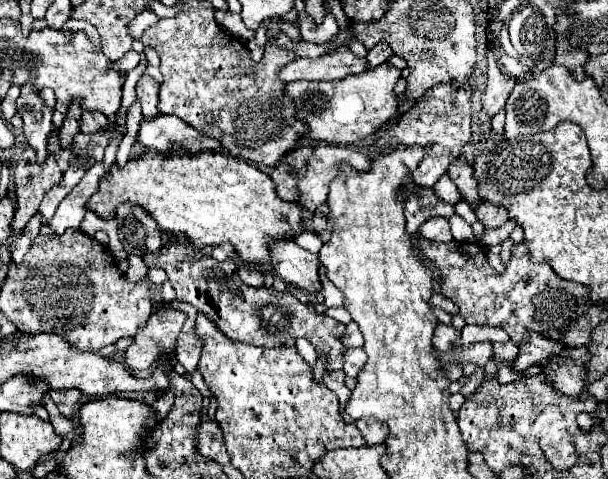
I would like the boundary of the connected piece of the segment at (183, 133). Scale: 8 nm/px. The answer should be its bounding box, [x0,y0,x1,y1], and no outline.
[139,116,221,152]

